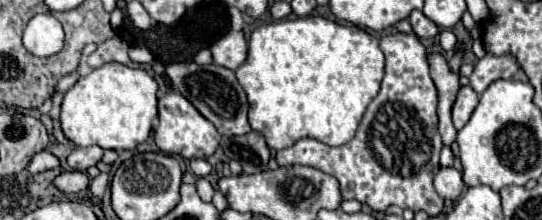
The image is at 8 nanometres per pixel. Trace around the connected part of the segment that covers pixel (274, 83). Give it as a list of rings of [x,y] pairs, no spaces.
[[[322,16],[286,18],[258,26],[248,40],[248,58],[236,78],[248,98],[252,130],[262,132],[268,146],[282,150],[300,138],[342,146],[354,138],[360,118],[380,90],[384,54],[378,38],[354,24],[338,24]]]

